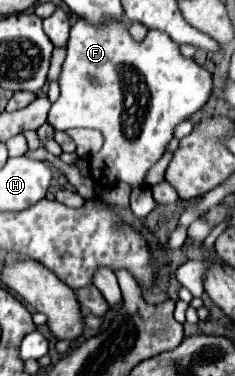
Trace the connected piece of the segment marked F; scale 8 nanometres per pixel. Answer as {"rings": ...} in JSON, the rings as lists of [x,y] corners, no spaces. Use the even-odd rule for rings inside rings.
{"rings":[[[79,18],[71,26],[67,58],[59,74],[61,96],[49,110],[49,124],[55,130],[59,130],[59,126],[67,126],[65,130],[81,126],[99,130],[103,134],[103,148],[89,158],[89,176],[95,182],[99,182],[101,186],[111,186],[119,182],[125,182],[131,188],[143,186],[147,172],[159,162],[169,142],[173,140],[177,124],[181,124],[207,104],[213,92],[213,76],[209,72],[185,72],[187,60],[191,58],[183,58],[179,46],[173,44],[173,40],[165,36],[165,32],[149,30],[143,42],[135,42],[129,36],[127,24],[107,24],[103,30],[97,30]],[[161,62],[169,64],[169,68],[175,62],[177,66],[183,64],[183,70],[161,70]]]}

